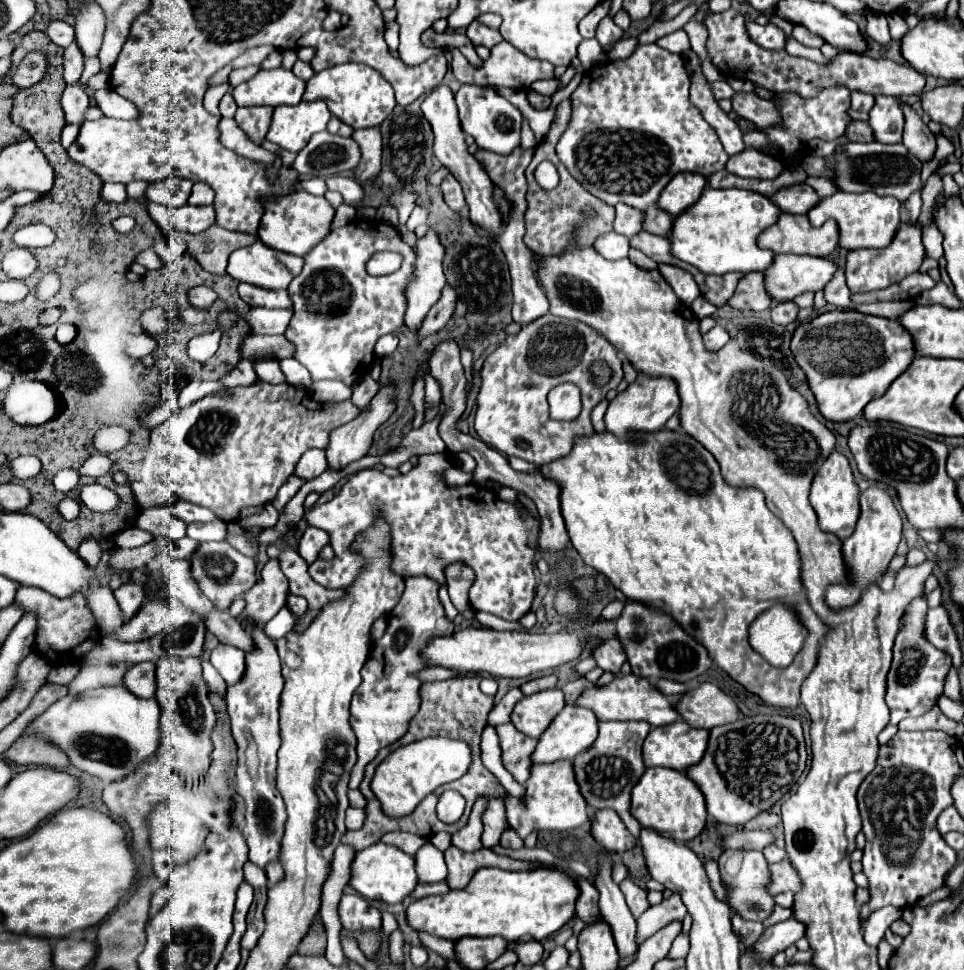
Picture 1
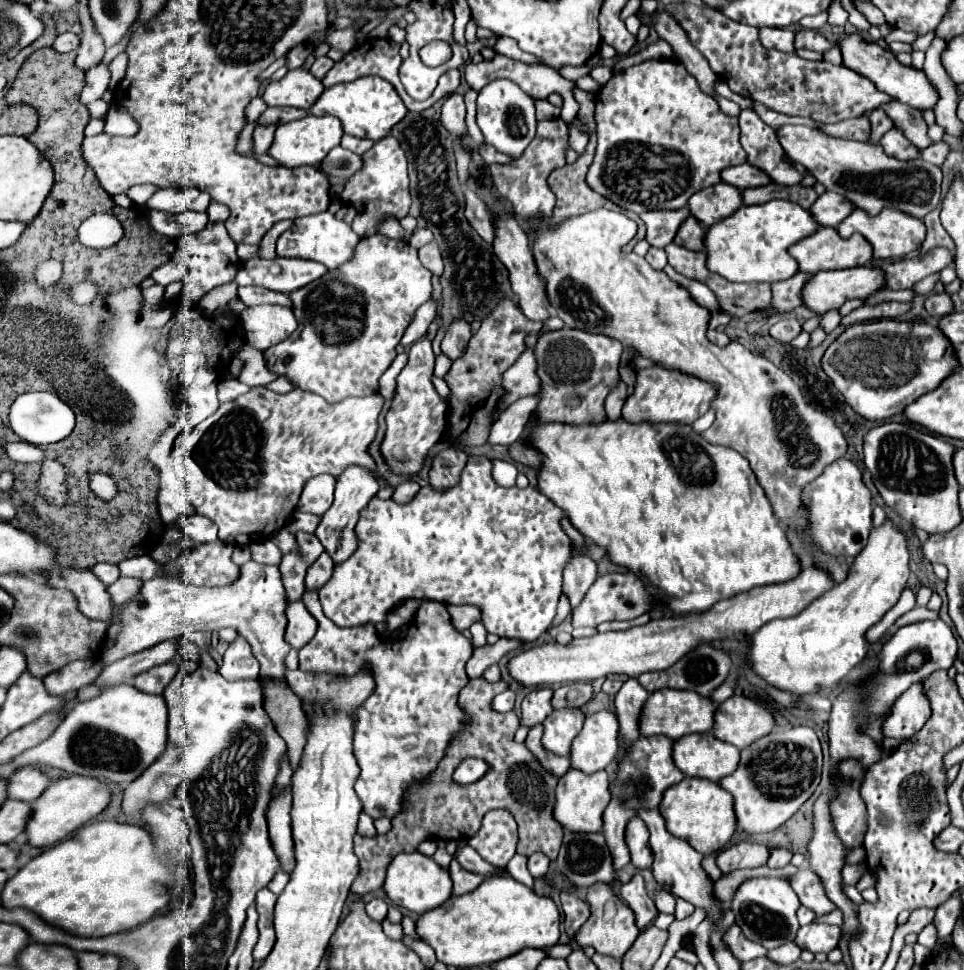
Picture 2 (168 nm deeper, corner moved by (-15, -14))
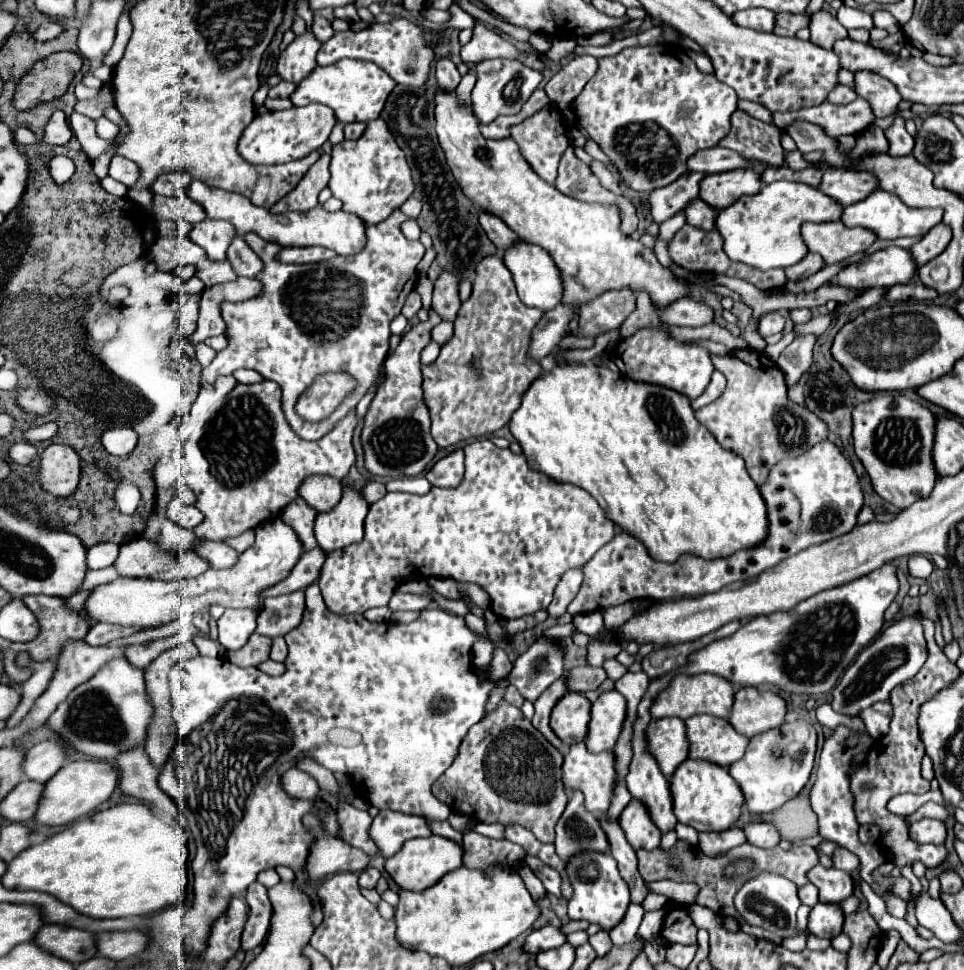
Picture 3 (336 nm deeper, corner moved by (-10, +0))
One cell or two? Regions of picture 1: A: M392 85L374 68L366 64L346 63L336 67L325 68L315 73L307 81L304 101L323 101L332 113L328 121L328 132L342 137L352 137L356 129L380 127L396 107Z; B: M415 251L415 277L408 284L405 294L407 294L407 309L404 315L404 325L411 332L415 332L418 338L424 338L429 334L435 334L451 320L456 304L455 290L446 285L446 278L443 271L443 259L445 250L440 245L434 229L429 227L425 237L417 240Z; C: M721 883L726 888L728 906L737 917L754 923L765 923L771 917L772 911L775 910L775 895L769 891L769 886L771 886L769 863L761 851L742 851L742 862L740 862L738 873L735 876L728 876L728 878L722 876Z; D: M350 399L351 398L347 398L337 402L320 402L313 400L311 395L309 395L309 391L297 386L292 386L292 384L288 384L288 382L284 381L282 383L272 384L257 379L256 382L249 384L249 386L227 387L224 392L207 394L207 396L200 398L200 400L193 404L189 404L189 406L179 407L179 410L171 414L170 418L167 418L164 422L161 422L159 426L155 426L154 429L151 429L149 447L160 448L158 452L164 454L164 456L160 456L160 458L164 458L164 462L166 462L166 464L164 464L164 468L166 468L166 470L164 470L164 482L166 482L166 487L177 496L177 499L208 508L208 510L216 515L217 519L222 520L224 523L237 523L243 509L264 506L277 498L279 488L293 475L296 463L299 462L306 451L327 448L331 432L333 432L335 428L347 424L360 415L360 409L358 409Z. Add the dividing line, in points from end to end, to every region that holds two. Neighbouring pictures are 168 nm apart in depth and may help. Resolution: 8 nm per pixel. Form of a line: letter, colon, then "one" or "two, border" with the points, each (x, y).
A: two, border (332, 115), (338, 117), (354, 130)
B: two, border (445, 284), (440, 292), (440, 296), (422, 318), (416, 332)
C: one
D: one

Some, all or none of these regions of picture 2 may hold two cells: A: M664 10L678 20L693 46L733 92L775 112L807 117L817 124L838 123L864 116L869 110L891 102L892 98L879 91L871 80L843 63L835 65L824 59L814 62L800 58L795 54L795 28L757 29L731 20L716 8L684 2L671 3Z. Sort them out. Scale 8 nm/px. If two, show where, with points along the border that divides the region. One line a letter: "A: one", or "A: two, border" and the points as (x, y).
A: two, border (759, 29), (759, 38), (764, 47), (778, 49), (786, 53), (794, 53)

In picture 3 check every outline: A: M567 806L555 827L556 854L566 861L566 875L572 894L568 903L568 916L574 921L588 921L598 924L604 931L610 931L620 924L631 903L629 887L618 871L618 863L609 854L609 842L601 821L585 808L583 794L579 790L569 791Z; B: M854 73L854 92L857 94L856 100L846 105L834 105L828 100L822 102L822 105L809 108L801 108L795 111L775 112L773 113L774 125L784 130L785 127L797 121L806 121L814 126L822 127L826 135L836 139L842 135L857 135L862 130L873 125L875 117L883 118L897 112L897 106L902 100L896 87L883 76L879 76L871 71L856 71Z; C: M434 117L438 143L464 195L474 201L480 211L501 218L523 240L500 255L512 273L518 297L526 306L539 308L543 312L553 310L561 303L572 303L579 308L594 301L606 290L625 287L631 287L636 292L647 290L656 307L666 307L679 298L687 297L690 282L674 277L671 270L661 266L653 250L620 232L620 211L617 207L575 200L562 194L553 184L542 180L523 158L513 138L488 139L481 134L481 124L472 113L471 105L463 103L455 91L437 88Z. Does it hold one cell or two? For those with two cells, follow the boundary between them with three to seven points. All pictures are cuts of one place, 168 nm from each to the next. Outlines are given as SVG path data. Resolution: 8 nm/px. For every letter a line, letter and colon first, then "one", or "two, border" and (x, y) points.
A: two, border (608, 853), (583, 851), (576, 853), (566, 861)
B: two, border (857, 97), (861, 97), (869, 104), (875, 116)
C: two, border (523, 241), (542, 247), (553, 259), (561, 275), (562, 302)

